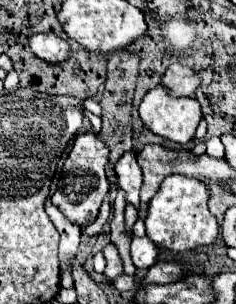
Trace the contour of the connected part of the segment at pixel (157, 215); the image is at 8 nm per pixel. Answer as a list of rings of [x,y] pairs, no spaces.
[[[168,176],[158,192],[154,194],[148,216],[146,216],[146,234],[152,242],[156,242],[160,248],[168,248],[172,252],[186,252],[194,250],[202,244],[212,244],[218,236],[218,222],[208,210],[208,190],[198,180],[186,178],[186,176]]]

